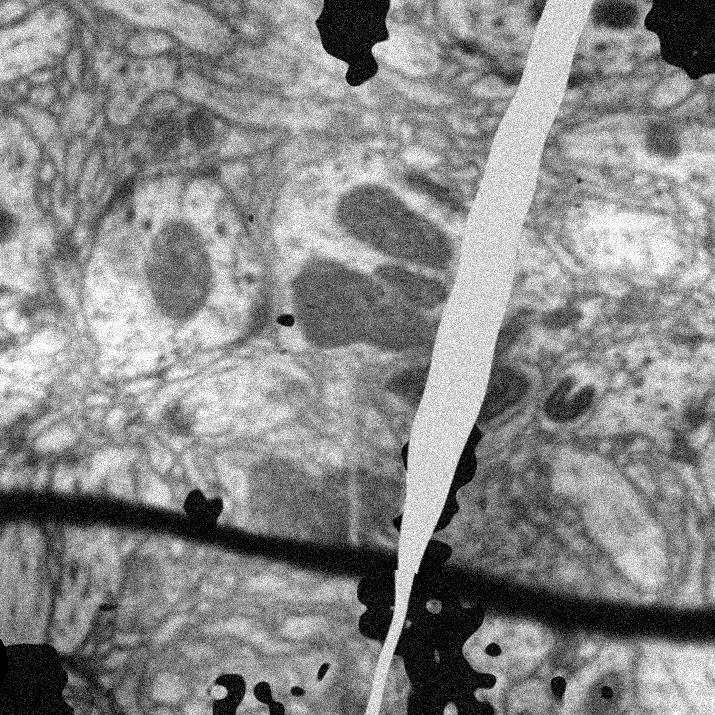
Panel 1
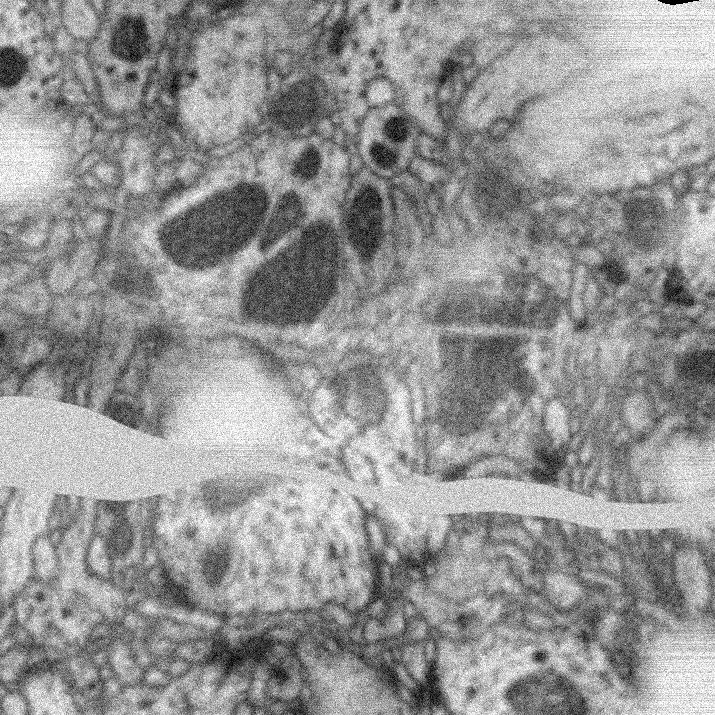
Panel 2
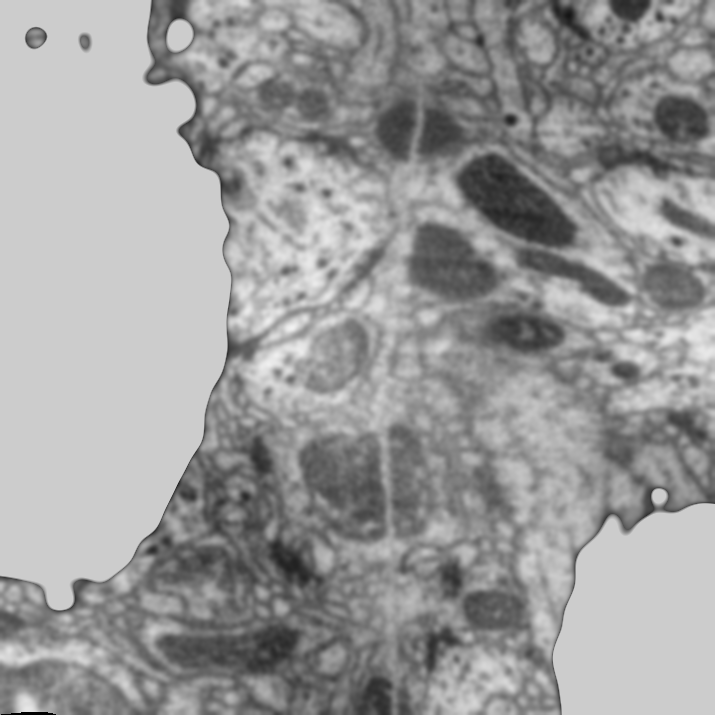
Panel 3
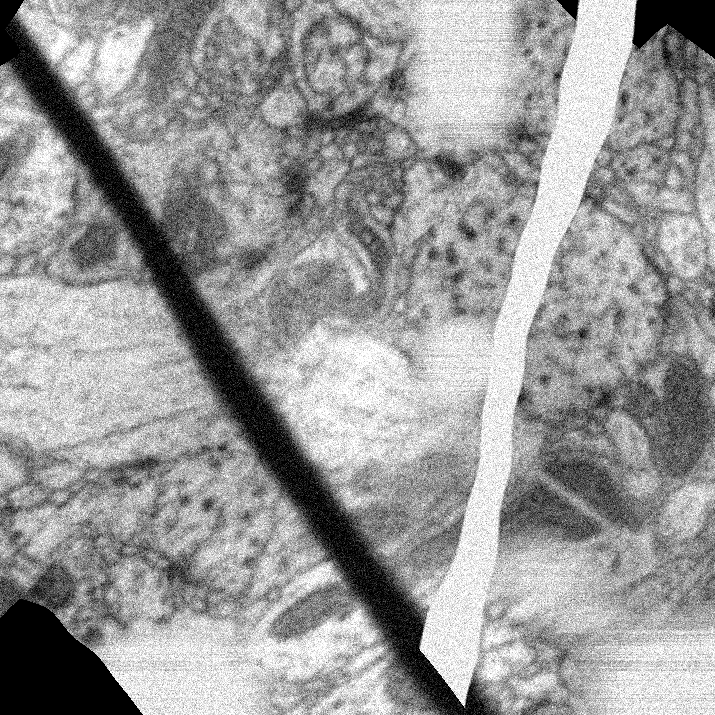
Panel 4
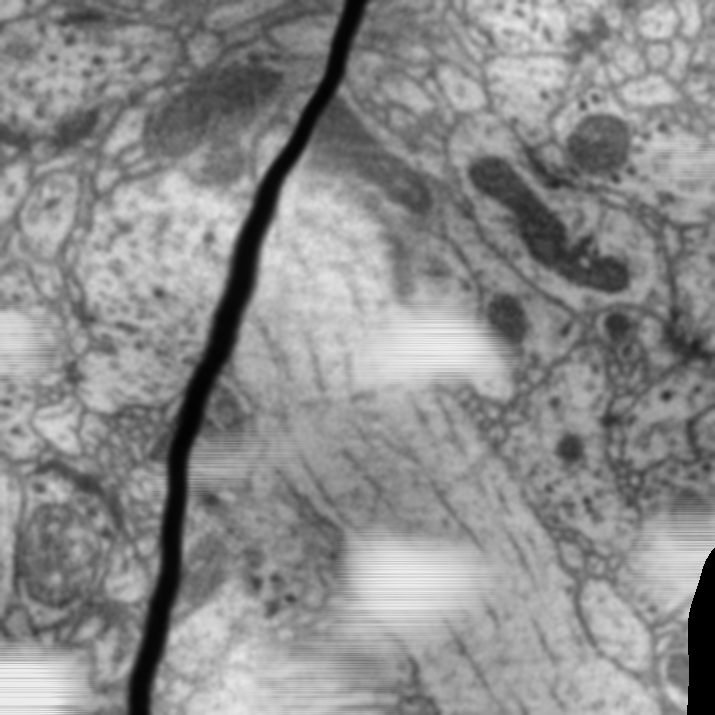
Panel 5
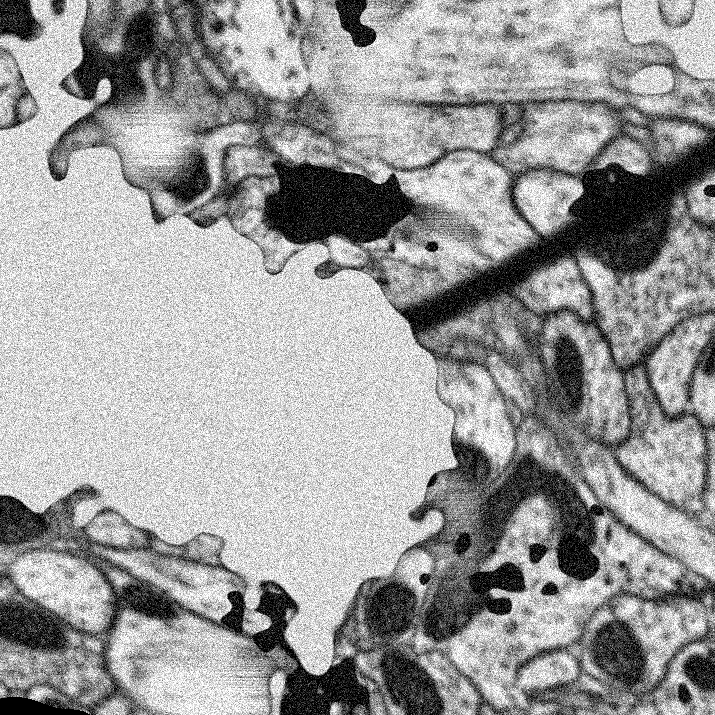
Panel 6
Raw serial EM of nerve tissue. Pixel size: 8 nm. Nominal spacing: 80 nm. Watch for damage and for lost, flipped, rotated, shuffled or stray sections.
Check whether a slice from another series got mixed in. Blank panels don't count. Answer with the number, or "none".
6

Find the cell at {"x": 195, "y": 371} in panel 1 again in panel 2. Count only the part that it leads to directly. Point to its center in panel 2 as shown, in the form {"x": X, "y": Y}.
{"x": 356, "y": 459}

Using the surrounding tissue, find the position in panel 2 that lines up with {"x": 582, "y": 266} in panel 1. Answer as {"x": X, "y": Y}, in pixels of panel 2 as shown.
{"x": 250, "y": 123}

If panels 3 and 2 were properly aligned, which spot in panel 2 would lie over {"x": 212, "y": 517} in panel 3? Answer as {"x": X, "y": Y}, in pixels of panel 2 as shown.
{"x": 569, "y": 626}

